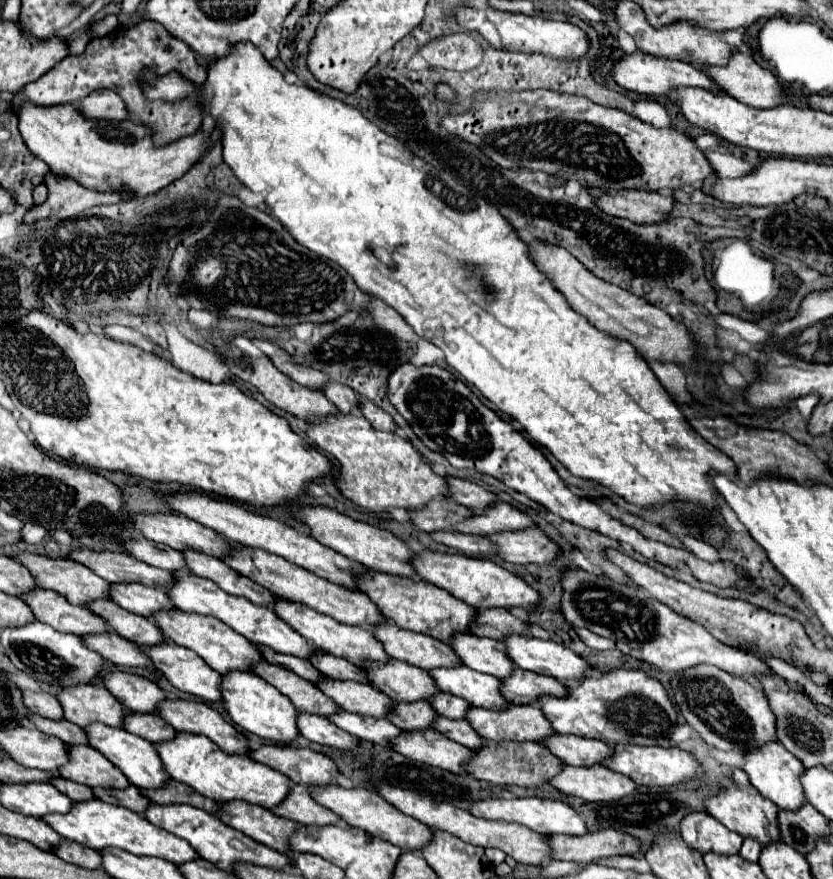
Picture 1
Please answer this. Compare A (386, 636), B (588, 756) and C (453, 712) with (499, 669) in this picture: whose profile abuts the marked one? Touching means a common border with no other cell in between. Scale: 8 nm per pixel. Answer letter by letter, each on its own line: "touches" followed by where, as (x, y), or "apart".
A: touches (455, 654)
B: apart
C: apart

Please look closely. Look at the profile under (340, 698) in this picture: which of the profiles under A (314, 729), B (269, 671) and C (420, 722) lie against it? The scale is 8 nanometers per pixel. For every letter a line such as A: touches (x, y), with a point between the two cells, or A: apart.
A: apart
B: touches (327, 695)
C: touches (391, 710)

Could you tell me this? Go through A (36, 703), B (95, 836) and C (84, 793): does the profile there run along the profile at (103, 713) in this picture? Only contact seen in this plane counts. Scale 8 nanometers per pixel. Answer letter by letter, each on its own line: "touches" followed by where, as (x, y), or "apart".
A: touches (60, 706)
B: apart
C: apart

